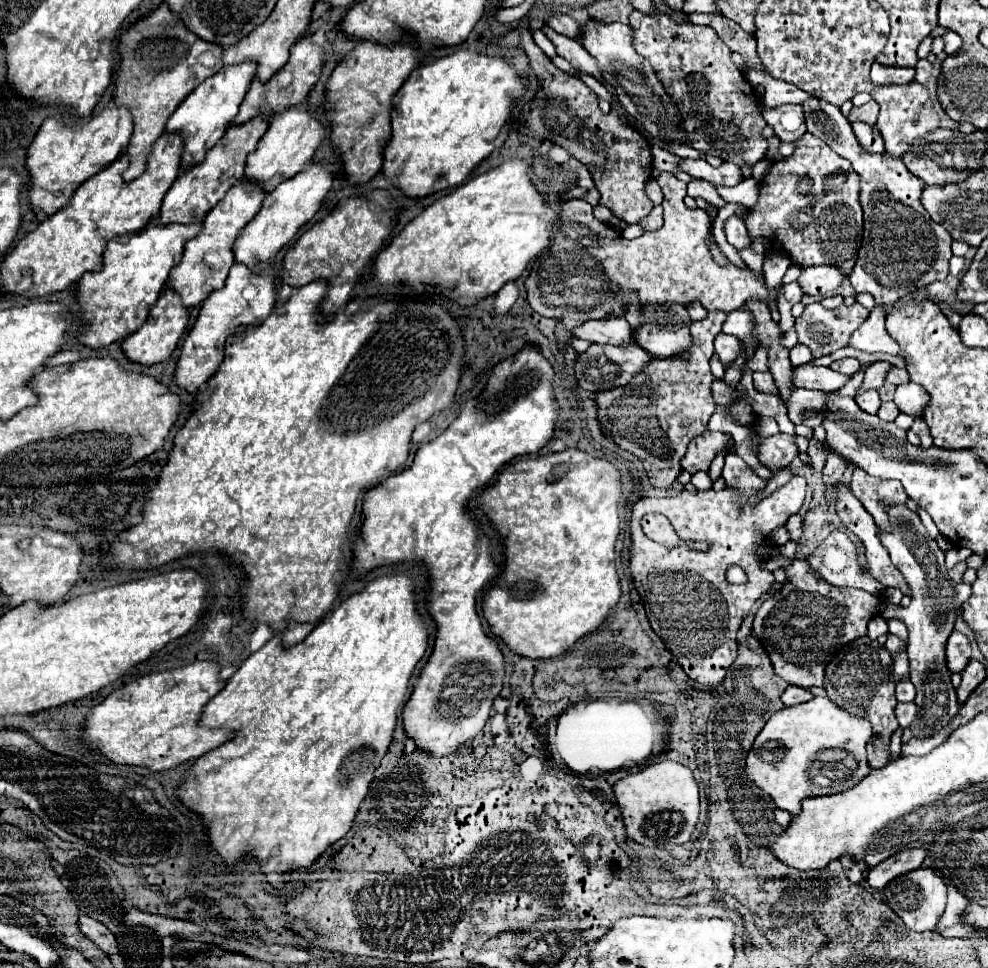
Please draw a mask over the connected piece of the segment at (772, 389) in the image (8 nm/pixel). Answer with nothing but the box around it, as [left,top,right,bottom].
[754,372,778,394]

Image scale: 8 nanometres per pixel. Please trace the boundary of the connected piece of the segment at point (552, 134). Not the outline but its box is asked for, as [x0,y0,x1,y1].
[500,24,654,224]

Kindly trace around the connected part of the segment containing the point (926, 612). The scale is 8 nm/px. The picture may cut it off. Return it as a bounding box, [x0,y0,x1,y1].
[880,506,972,742]

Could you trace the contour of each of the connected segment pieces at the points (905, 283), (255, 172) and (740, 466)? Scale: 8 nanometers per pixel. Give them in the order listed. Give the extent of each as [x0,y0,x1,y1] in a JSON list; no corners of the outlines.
[[802,98,952,308],[246,104,324,192],[722,452,766,492]]

